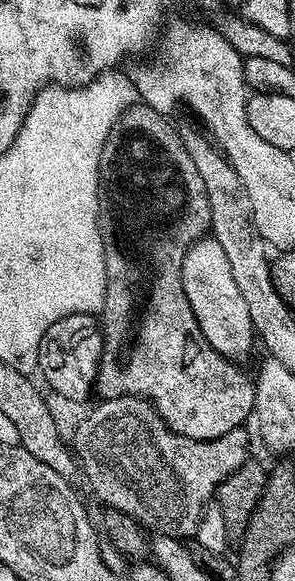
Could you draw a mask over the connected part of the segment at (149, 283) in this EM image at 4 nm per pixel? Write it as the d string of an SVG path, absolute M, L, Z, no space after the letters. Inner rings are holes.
M139 101L127 107L112 136L112 145L102 151L98 166L98 226L102 228L102 244L104 245L104 269L106 270L106 296L100 312L100 330L102 332L102 356L98 366L98 376L94 379L94 391L102 399L115 399L125 395L136 395L139 399L149 401L162 422L177 435L189 439L215 439L224 437L224 433L232 433L243 426L242 422L254 414L254 384L251 376L241 371L237 362L225 359L220 353L208 345L200 325L196 321L196 313L192 313L192 305L188 305L188 297L182 284L182 262L186 251L197 239L203 238L198 233L198 177L196 164L188 157L188 149L184 149L181 134L170 124L167 116L157 112Z

